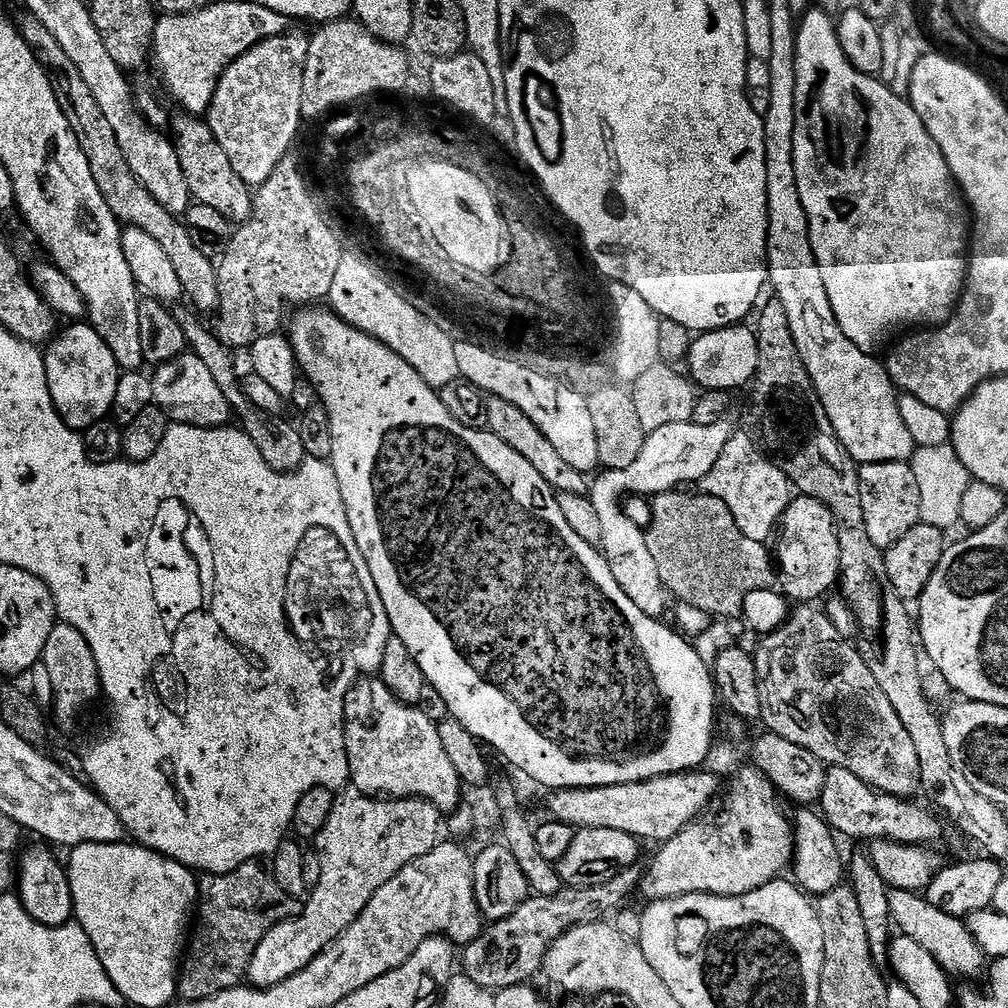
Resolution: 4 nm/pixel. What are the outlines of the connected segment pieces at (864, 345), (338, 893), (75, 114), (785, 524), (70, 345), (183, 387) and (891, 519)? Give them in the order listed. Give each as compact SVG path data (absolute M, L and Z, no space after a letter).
M813 6L803 13L796 26L794 170L798 174L798 194L802 194L802 206L810 222L810 246L814 250L814 258L818 258L818 270L822 270L822 283L826 286L826 294L830 298L830 306L834 310L834 318L838 318L842 334L846 334L846 338L850 338L850 342L854 342L854 346L858 346L863 352L873 354L879 353L878 350L883 344L891 345L897 337L909 330L939 326L950 319L960 302L968 279L970 252L970 216L966 211L966 201L956 181L952 179L952 171L942 150L938 150L938 142L930 138L930 130L926 130L922 118L918 118L911 102L901 93L900 97L898 93L891 92L888 89L891 87L883 79L877 78L882 70L884 53L881 31L881 25L866 18L866 14L862 14L859 6L846 9L840 16L840 25L837 28L835 22L819 6Z
M351 786L337 791L334 810L330 810L326 826L322 826L322 830L314 838L314 851L321 858L322 878L319 879L318 886L311 889L307 897L308 904L306 900L300 909L300 915L283 920L269 930L262 942L258 942L258 950L254 950L254 958L250 958L247 983L254 988L269 988L286 982L286 978L310 966L310 962L318 958L318 954L322 954L326 946L333 944L359 918L362 910L366 910L370 898L374 898L374 894L382 890L382 886L386 886L390 878L410 866L410 862L422 858L422 854L430 854L430 850L434 850L441 839L440 828L442 832L442 813L428 800L377 798L367 796L365 792L359 792Z
M24 14L24 17L18 20L18 27L22 38L48 73L54 98L58 98L58 106L62 106L62 114L66 114L66 122L70 122L70 130L74 130L74 138L78 138L78 146L82 146L82 154L86 154L86 162L90 162L90 174L94 174L94 183L97 184L98 190L102 190L106 206L110 206L117 220L127 227L146 230L146 234L150 234L150 238L154 238L154 242L162 246L162 251L166 253L166 258L170 258L170 263L182 282L186 300L197 308L193 308L197 313L215 313L218 302L218 274L213 257L202 254L202 250L194 246L194 238L190 238L188 225L183 219L166 210L146 190L146 186L138 182L134 170L130 170L130 162L126 162L126 154L122 154L122 146L118 146L118 134L114 134L110 122L106 122L102 106L98 106L90 86L86 86L82 74L74 67L74 62L70 62L70 57L63 52L62 46L58 46L54 34L50 34L50 30L46 30L46 26L42 26L42 22L38 22L38 18L30 14Z
M809 496L793 498L774 536L774 564L784 596L797 605L811 605L819 596L827 597L827 592L837 587L840 578L838 530L825 504Z
M76 322L62 332L47 345L44 352L46 382L58 414L71 428L83 430L111 413L122 370L117 366L114 354L110 354L110 346L98 338L91 324Z
M191 354L175 356L159 365L151 373L151 378L155 407L161 408L172 424L222 428L233 419L234 413L226 402L226 394L222 394L218 382L214 382L214 374L210 374L210 369L203 364L202 358Z
M874 462L861 464L860 489L862 490L862 511L866 514L866 530L874 541L874 546L886 550L898 542L914 526L920 523L922 497L918 491L918 477L914 475L911 463Z

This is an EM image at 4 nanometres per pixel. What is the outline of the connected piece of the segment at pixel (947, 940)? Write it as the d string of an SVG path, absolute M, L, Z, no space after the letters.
M893 888L888 893L890 898L890 914L895 931L906 938L914 938L918 946L922 946L934 954L934 958L944 967L945 972L953 978L965 976L972 982L975 976L983 977L986 972L986 957L984 951L972 941L967 923L959 916L942 914L938 906L928 903L921 893Z

